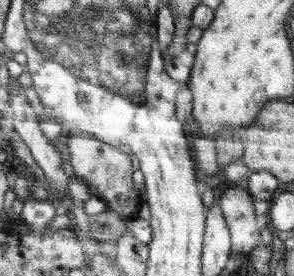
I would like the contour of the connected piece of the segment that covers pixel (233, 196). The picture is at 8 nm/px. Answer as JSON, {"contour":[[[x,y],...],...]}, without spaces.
{"contour":[[[232,185],[220,196],[219,204],[231,231],[231,252],[251,253],[259,244],[253,200],[239,186]]]}

